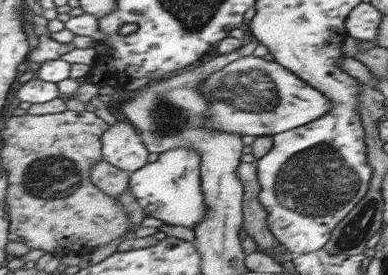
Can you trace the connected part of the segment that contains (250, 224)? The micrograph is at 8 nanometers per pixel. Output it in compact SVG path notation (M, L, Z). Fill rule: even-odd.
M241 163L237 170L238 179L240 179L240 183L242 183L243 186L243 226L247 232L247 236L254 238L254 242L257 244L258 248L262 249L262 252L265 252L264 249L266 249L266 253L268 254L270 250L267 251L267 249L276 248L279 246L279 242L269 230L269 226L266 223L267 214L258 199L260 185L257 180L257 169L255 166L256 163Z

